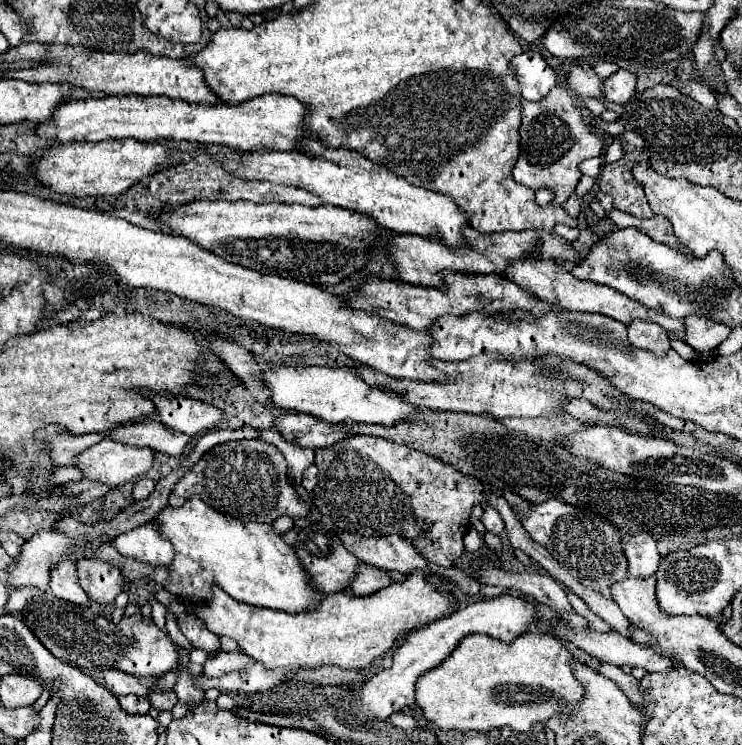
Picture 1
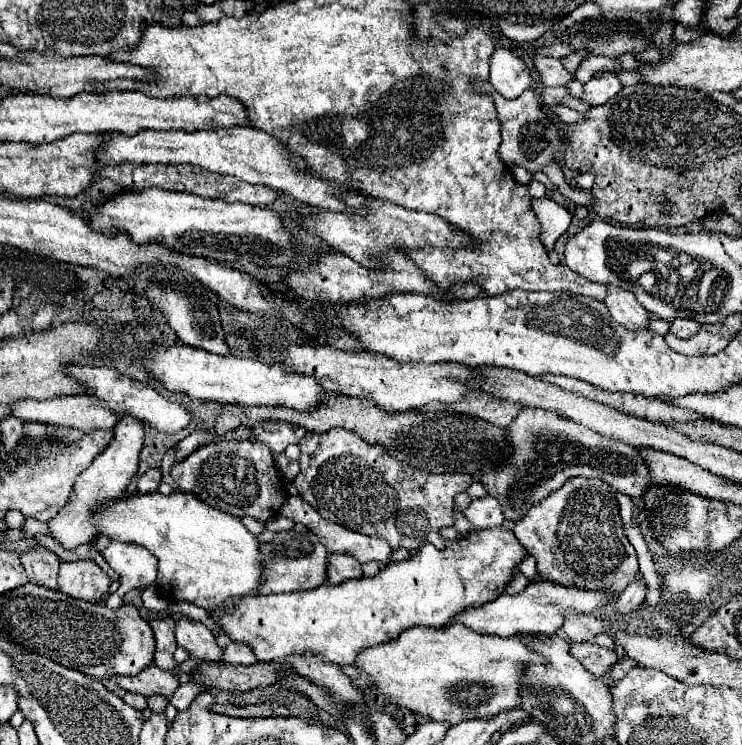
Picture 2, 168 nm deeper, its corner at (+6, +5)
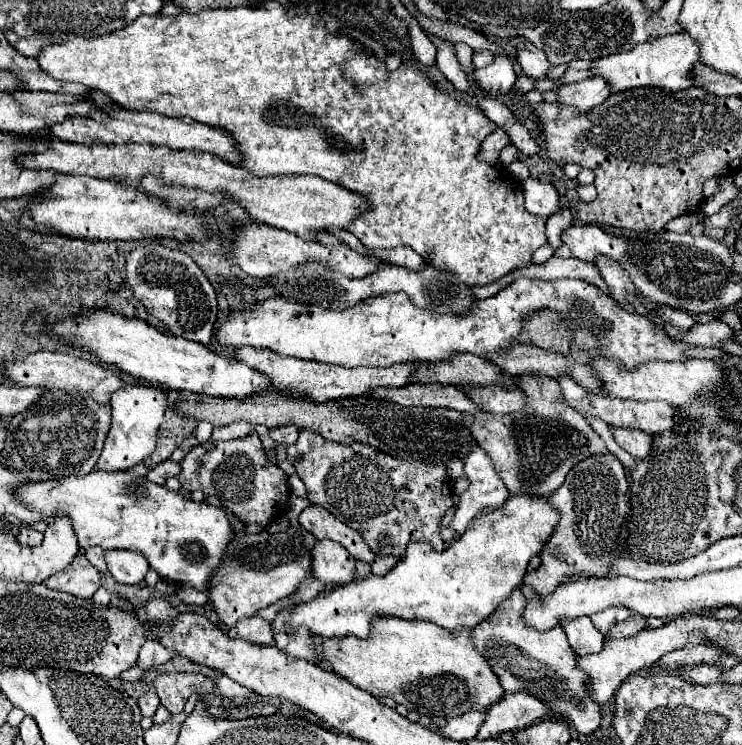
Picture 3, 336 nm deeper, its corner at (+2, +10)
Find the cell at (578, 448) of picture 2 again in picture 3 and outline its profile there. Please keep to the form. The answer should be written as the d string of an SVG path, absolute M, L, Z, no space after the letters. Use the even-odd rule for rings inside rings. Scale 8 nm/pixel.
M518 375L520 387L528 395L528 409L520 413L494 415L476 413L468 425L478 445L490 455L498 477L512 497L548 497L562 483L568 471L588 455L606 455L608 449L586 419L564 405L556 379L546 375Z

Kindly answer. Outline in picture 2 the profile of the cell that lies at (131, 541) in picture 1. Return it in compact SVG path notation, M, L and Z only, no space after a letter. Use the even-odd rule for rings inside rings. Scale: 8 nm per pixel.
M110 542L104 552L104 560L120 576L122 596L134 588L148 588L156 580L156 560L142 546L130 546L122 542Z

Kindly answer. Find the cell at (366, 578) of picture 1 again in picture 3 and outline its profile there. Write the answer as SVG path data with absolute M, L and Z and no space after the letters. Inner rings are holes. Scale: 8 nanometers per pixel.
M328 539L316 541L312 549L312 575L322 583L350 583L356 571L356 559L340 545Z

